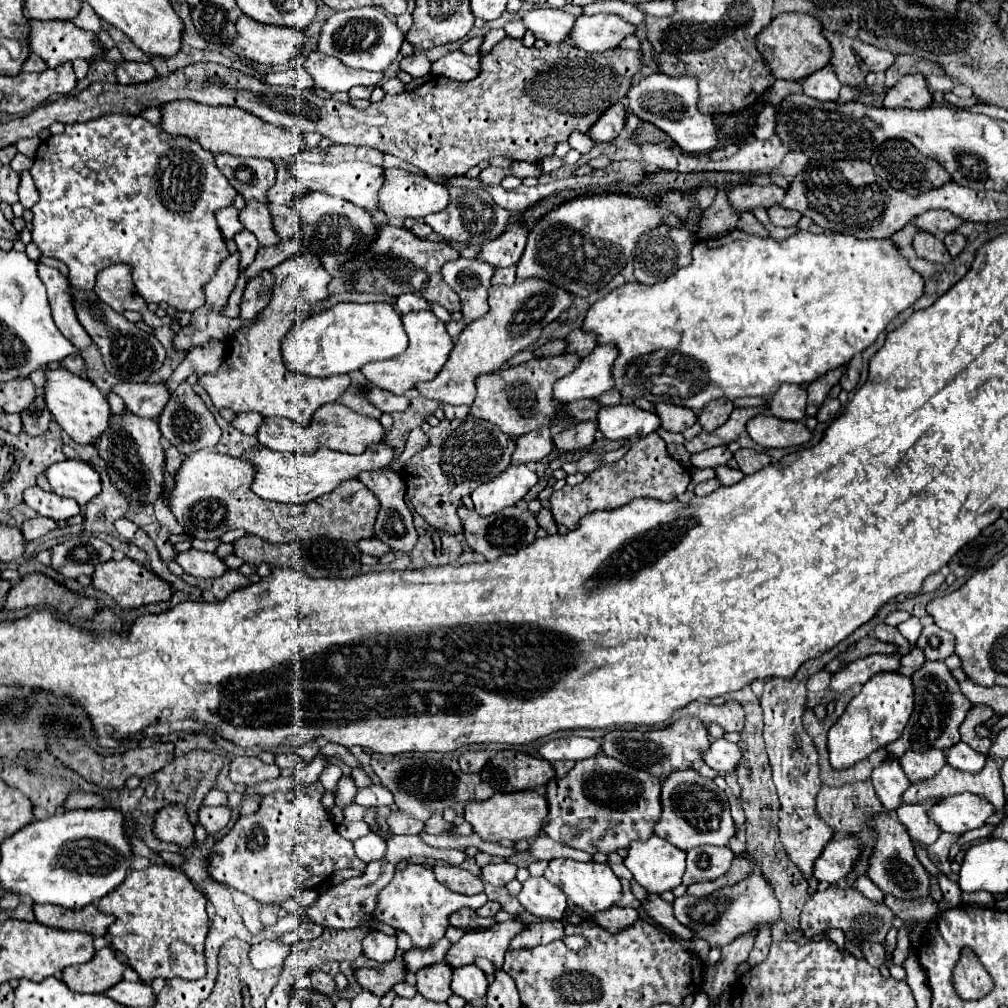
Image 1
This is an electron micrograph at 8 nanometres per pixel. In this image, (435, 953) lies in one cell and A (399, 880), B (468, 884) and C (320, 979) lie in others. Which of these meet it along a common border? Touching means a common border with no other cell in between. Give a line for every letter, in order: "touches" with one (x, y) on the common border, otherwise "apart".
A: touches (429, 946)
B: apart
C: apart

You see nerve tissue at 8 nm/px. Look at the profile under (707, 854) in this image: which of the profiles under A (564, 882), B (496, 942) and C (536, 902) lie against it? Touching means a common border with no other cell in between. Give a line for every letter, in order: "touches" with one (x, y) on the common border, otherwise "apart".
A: apart
B: apart
C: apart

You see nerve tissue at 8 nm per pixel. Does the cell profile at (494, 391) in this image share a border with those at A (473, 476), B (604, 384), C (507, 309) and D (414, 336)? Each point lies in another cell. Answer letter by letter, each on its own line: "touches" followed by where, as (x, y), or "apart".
A: touches (494, 424)
B: touches (558, 379)
C: touches (479, 375)
D: apart

